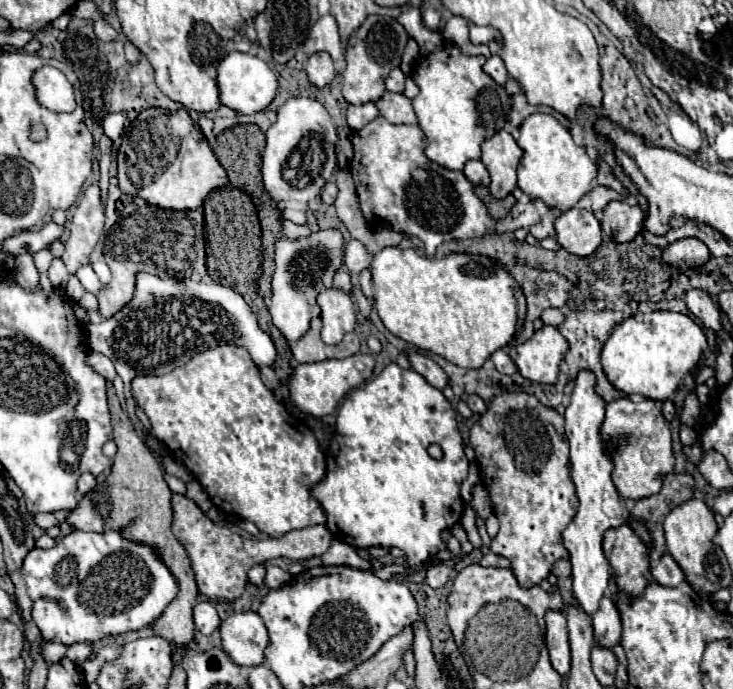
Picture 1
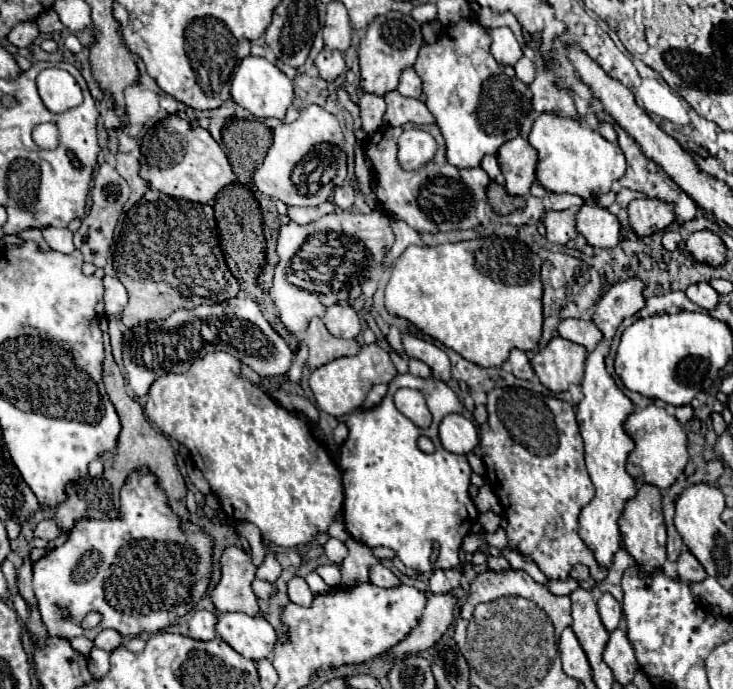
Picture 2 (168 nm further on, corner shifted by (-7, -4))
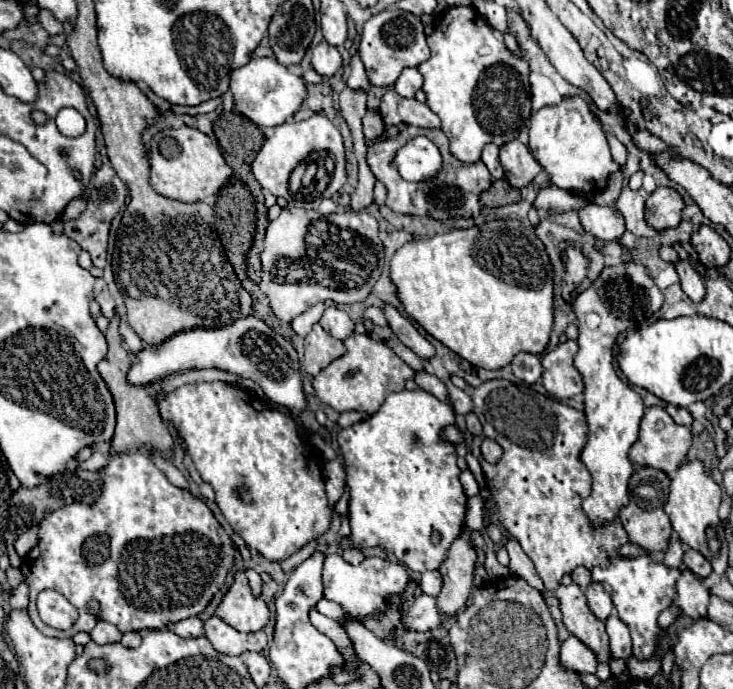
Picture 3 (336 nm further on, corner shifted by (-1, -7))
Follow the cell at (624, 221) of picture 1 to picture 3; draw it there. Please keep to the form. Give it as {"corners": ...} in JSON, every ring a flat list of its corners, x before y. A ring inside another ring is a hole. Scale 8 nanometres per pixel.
{"corners":[[657,187,645,203,645,221,649,227,663,231,681,223,683,199,675,189]]}

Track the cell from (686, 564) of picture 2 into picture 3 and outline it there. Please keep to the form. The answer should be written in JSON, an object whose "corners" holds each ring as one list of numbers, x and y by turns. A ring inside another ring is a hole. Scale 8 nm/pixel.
{"corners":[[685,549,683,565,697,577,707,577,711,573,711,563,699,551,693,551,693,549]]}

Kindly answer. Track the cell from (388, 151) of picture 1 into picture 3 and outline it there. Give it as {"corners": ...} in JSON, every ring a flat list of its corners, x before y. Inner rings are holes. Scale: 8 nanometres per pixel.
{"corners":[[407,129,405,133,399,133,397,137,387,137,383,141,377,141,373,145,369,145,367,149,367,165,373,171,373,175,385,185,387,189,387,201,385,205,389,209,393,209,395,213,401,215,413,215,413,217,429,217,429,219,437,219,437,221,447,221,447,219,459,219,459,217,479,217,481,211,481,203,479,203,479,195,481,191,489,189,491,185,491,175,487,171,487,167,479,161,473,165,465,165,461,161,457,161,451,153,449,153,449,141,443,135,441,129,417,129,417,133,429,135,429,139,439,147,439,153,443,157,443,167,435,177,423,179,419,183,409,183,405,181,397,171,393,171,391,167,391,157,393,153,399,149,399,145,405,141,405,137,415,135,415,129]]}

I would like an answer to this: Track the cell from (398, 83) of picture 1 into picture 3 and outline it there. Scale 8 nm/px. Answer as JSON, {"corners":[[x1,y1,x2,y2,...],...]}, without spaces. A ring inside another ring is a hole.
{"corners":[[405,69,395,83,395,91,401,97,415,97,415,93,421,89,421,85,423,85,421,73,417,69]]}

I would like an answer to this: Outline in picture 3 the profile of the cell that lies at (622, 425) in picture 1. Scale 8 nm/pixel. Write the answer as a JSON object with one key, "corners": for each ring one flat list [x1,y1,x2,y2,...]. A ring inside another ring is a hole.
{"corners":[[647,407,639,425,639,439,629,449,629,459,635,467,651,467,663,471,667,475,675,473,691,447,691,431,689,427,677,425,663,407]]}

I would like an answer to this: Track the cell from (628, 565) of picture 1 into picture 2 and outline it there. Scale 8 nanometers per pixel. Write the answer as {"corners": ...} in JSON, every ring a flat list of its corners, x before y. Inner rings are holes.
{"corners":[[639,484,635,498,631,498,625,504,625,510,619,520,619,530,623,536,625,548,637,560,637,564,643,566,645,572,653,572,653,568,661,568,661,564,667,560,667,554,665,554,667,528,665,528,665,520,663,520,661,500,663,500,663,490,659,486]]}

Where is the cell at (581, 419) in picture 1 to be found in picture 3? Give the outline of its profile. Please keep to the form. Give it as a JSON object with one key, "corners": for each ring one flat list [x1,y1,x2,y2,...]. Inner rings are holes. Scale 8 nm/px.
{"corners":[[637,263,605,267,599,279,573,301,573,311,579,319,579,353,575,355,575,367,581,373,585,385,583,401,589,427,589,437,585,449,581,451,581,461,587,465,593,477,593,491,583,501,583,511,595,529,603,523,615,521,619,509,629,503,629,477,633,475,633,465,627,459,627,453,639,437,639,421,645,409,633,387,625,385,613,369,613,343,621,331,637,321,637,315,645,319,649,313,655,313,661,303,663,293,645,273,645,267]]}

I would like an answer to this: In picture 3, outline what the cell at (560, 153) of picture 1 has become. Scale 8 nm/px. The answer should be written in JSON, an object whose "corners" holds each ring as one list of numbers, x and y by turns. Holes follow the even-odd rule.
{"corners":[[565,97,559,105,543,107,531,115,529,151,549,175,553,185,573,193,583,193,587,199,603,191,603,187,607,187,609,175,621,169,621,165,617,165,611,157,601,123,589,111,589,105,579,97]]}

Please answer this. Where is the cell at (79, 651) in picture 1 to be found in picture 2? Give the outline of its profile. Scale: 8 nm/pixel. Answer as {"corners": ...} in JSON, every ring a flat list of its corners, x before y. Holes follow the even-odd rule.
{"corners":[[107,628,107,630,103,630,93,642,95,642,95,646,99,646,99,648,111,652,111,650,117,648,123,640,125,640,125,638,123,638,121,632,117,632,117,630,109,630,109,628]]}

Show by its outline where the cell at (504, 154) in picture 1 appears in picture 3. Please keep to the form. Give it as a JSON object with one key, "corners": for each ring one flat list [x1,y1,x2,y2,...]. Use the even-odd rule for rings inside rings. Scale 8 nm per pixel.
{"corners":[[509,141,499,151,501,165,505,169,505,177,511,187,521,189,529,185,541,171,541,165,535,161,535,157,529,153,527,145,521,141]]}

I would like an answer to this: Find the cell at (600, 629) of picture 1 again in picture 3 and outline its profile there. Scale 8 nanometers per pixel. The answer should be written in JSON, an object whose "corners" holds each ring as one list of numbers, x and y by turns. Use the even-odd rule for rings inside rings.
{"corners":[[591,583,587,587,587,601,589,601,589,607,593,611,593,615,601,621,605,621,611,613,613,613,613,601,611,601,611,595,603,589,601,583]]}

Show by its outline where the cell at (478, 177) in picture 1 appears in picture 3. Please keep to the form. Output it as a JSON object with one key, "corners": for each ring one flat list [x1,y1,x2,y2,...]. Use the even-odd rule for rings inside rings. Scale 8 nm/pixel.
{"corners":[[489,143,481,153,481,161,487,165,493,179,503,179,503,167,499,163,499,147]]}

